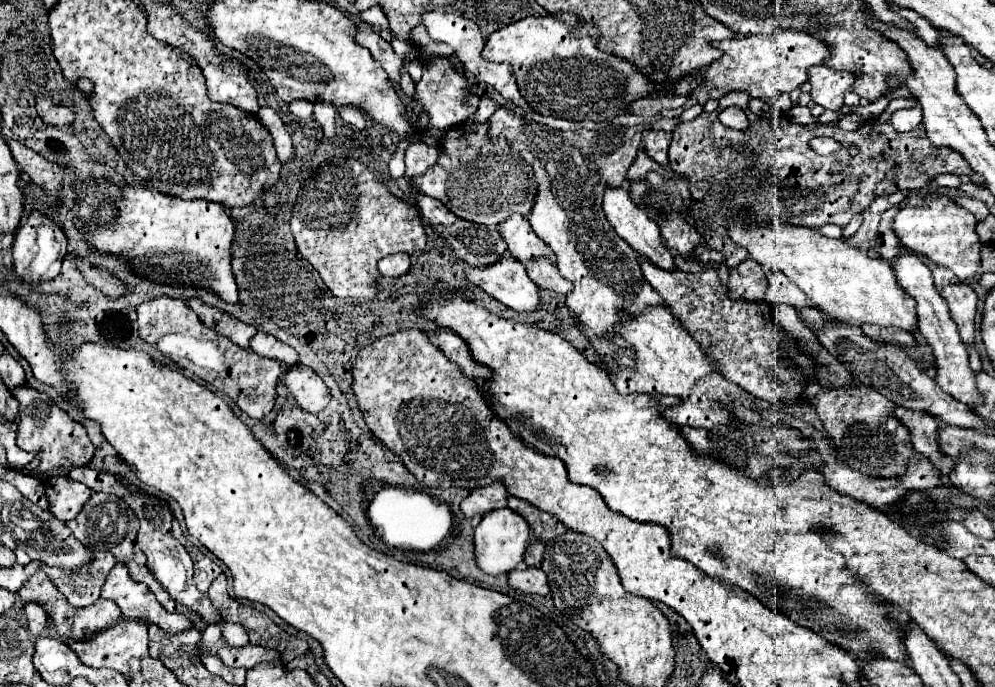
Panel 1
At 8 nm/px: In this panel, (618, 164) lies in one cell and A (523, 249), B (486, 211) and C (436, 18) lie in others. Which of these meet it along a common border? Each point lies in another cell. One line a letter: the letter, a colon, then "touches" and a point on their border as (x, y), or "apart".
A: touches (542, 239)
B: touches (520, 158)
C: touches (515, 107)

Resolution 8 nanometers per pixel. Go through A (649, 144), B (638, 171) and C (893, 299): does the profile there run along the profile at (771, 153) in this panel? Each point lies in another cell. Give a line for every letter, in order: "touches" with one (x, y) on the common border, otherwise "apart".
A: touches (668, 149)
B: touches (678, 172)
C: touches (771, 225)

